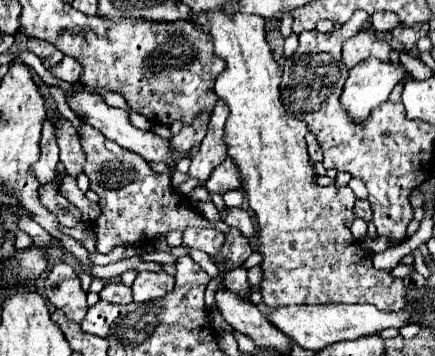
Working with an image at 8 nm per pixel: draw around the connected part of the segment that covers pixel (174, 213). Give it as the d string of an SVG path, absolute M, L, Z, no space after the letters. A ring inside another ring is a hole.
M86 123L80 135L86 153L84 173L90 179L90 189L100 195L102 215L98 221L94 221L94 231L98 235L96 249L100 253L108 253L116 245L136 245L150 241L154 235L166 235L172 229L184 231L186 227L212 225L200 213L194 213L190 207L186 207L172 191L170 177L154 173L140 155L108 141L98 129L92 129ZM128 161L136 161L132 171L128 171Z

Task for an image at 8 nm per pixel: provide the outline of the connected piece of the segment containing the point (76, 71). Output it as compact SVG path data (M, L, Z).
M66 55L66 57L60 61L60 65L54 65L50 71L52 71L52 75L56 75L56 77L62 79L62 81L76 83L76 81L80 81L82 65L80 65L74 57L68 57L68 55Z

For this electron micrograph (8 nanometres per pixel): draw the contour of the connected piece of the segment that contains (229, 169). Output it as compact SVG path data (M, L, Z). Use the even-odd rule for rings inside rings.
M226 157L226 161L212 171L210 179L206 181L206 189L210 193L226 193L230 189L240 189L240 175L236 173L236 163L230 157Z

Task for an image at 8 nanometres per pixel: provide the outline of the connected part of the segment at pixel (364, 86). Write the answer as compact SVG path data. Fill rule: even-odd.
M364 59L350 69L340 95L340 105L354 123L364 123L374 107L388 101L392 89L402 81L404 73L404 67L382 63L380 59Z

